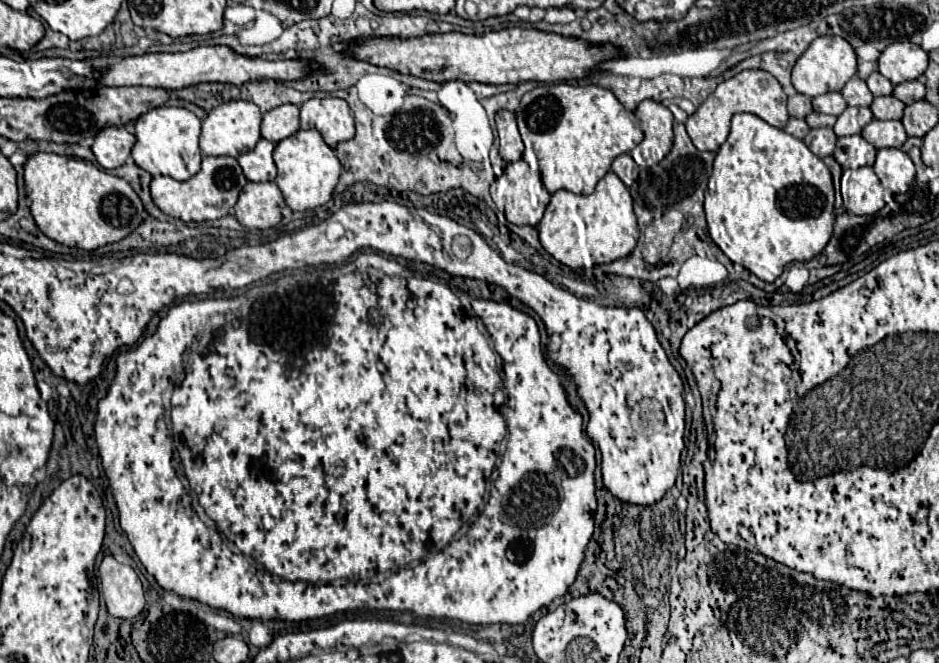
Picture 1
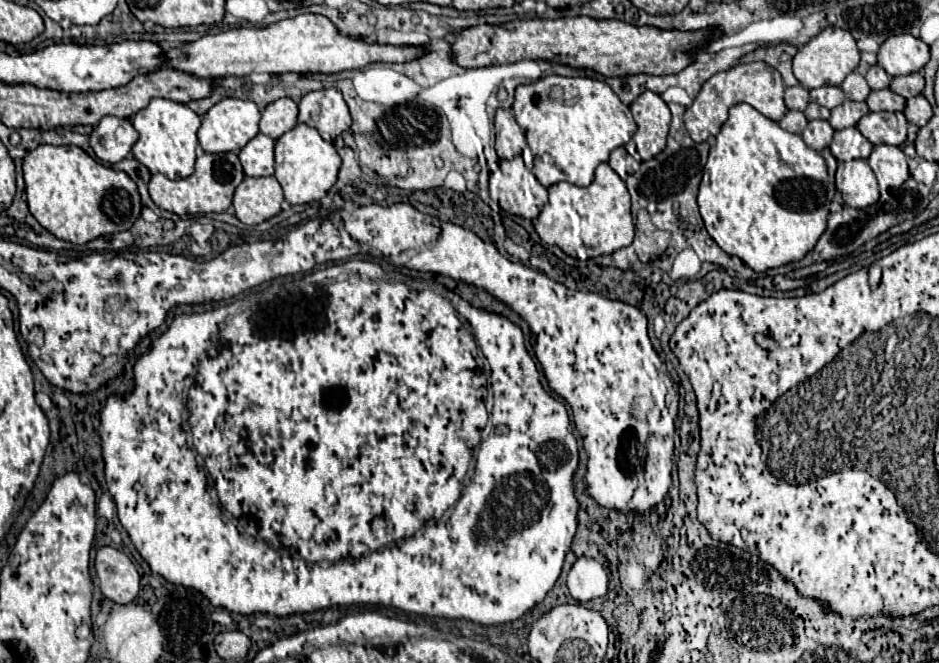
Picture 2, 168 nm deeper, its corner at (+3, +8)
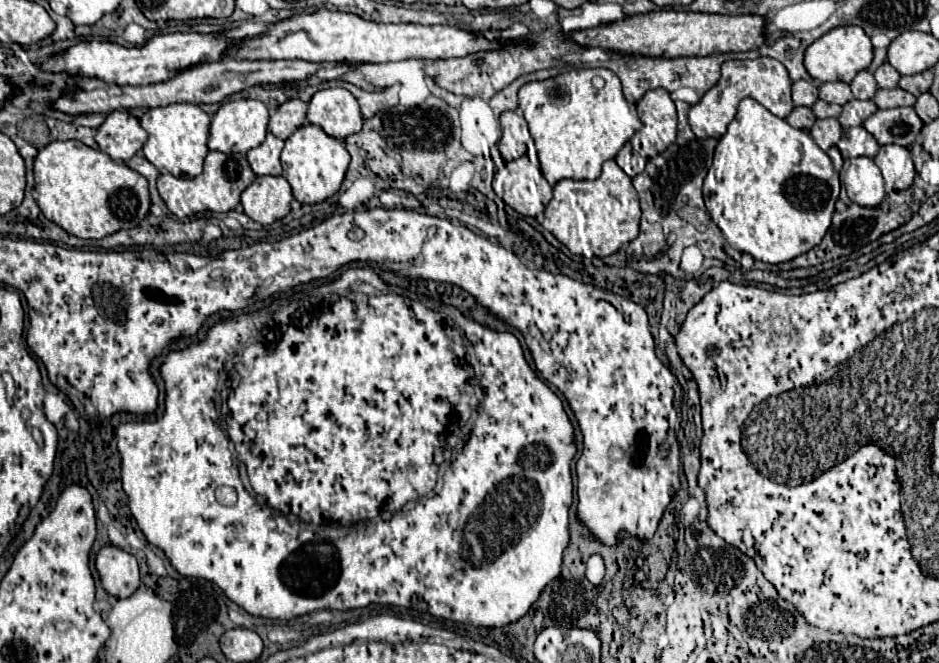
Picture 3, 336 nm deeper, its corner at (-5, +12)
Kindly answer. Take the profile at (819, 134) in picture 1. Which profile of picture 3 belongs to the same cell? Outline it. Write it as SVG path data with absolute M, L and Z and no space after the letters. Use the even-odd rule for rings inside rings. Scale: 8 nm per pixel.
M817 119L813 129L809 131L811 139L823 149L827 151L829 147L837 145L837 141L841 139L841 133L843 133L843 127L839 125L837 119Z

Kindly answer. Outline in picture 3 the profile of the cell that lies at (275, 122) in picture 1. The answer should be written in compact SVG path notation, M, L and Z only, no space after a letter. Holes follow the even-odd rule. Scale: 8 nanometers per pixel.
M287 99L277 107L277 111L269 119L269 131L279 139L287 139L293 131L297 131L305 123L307 103L301 99Z

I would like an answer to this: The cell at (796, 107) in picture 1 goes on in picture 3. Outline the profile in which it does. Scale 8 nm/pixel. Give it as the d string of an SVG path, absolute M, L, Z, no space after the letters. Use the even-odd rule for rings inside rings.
M795 81L793 83L793 103L811 107L819 99L819 91L809 81Z

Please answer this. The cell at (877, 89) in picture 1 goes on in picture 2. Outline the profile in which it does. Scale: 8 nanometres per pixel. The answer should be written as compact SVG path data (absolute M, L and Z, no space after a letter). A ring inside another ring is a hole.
M873 65L873 67L867 71L865 79L867 79L867 83L869 83L871 89L885 89L885 87L889 87L889 83L891 83L891 75L887 75L885 69L879 67L879 65Z

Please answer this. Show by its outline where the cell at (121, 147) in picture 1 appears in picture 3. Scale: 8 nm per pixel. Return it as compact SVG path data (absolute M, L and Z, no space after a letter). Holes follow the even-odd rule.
M113 111L97 129L95 141L113 161L127 161L145 145L147 133L129 111Z

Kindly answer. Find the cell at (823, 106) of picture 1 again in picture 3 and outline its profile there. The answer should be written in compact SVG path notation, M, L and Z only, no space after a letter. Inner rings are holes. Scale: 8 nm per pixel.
M835 81L835 83L821 83L819 87L819 97L827 103L837 103L837 105L845 105L847 101L853 99L853 93L849 89L847 83L843 81Z

